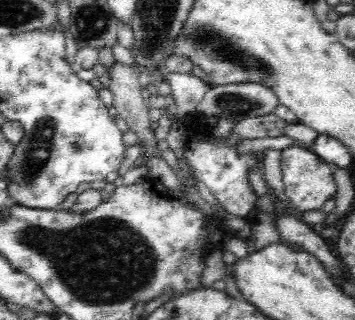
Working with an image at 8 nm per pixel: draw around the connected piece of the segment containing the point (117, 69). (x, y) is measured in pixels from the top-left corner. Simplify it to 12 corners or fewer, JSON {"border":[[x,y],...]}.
{"border":[[114,61],[107,70],[113,106],[138,137],[134,165],[162,158],[152,130],[143,79]]}

